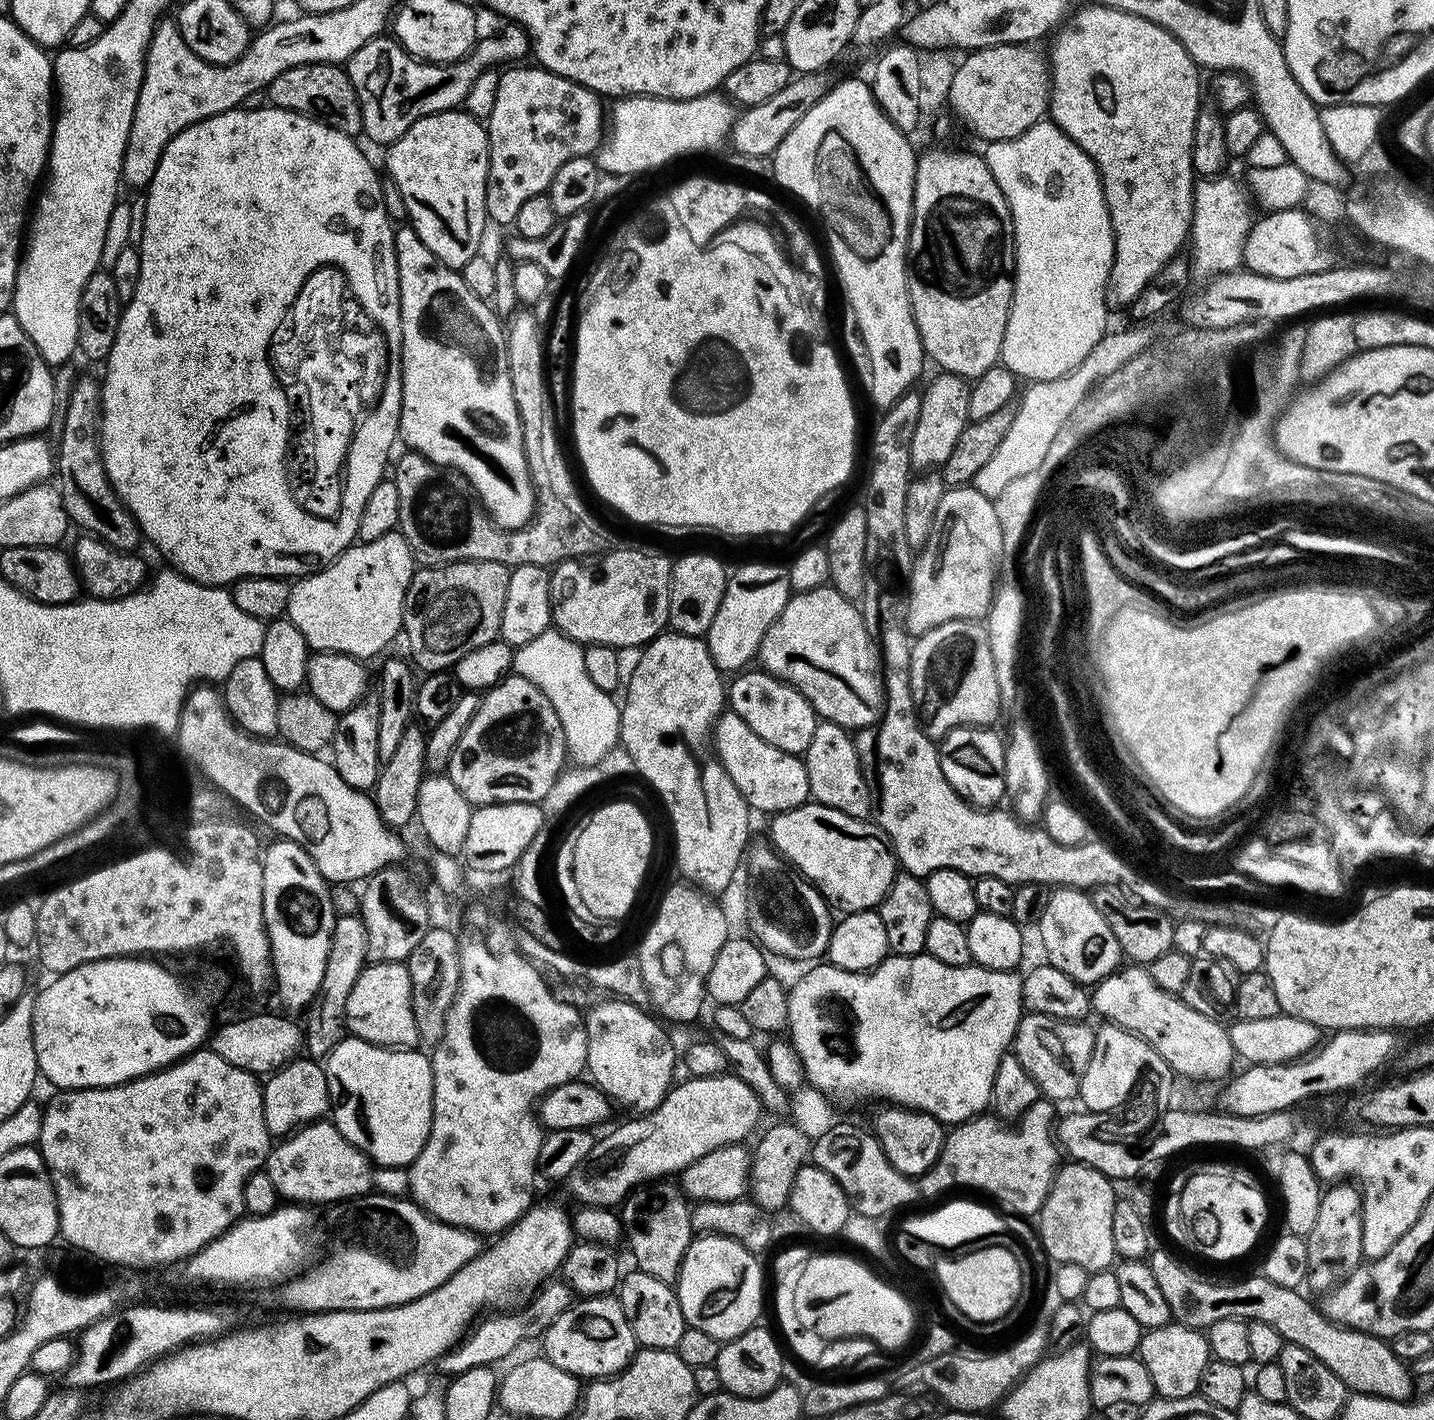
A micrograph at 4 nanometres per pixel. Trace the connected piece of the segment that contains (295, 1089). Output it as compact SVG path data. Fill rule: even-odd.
M297 1058L279 1068L263 1081L262 1110L268 1133L274 1138L284 1138L315 1120L325 1119L330 1112L328 1089L330 1081L324 1073L324 1064L311 1058Z

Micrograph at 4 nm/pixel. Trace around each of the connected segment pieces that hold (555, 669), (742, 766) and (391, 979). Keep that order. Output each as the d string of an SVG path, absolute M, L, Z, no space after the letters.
M555 630L540 631L534 639L528 640L515 649L512 670L515 675L534 682L534 686L538 686L538 690L542 690L542 694L546 694L546 698L550 698L550 706L554 706L554 710L562 722L564 743L571 763L573 760L576 764L588 766L590 761L599 759L604 752L607 752L609 746L614 746L619 741L621 705L617 701L615 704L612 701L615 699L609 693L598 690L598 686L594 686L594 682L590 682L590 674L586 674L584 648L575 640L571 640L569 636L564 636Z
M725 710L720 713L714 729L714 743L726 774L730 774L734 786L738 786L744 795L749 809L756 811L757 808L767 814L789 812L809 799L808 775L803 759L797 753L766 742L766 738L758 738L758 734L754 734L736 712Z
M404 962L369 963L358 974L358 982L346 1002L346 1022L351 1035L383 1048L412 1050L420 1044L416 1025L416 1011L412 1008L412 974Z

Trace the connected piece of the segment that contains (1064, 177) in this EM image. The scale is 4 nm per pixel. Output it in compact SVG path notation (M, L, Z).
M1045 118L1017 140L994 140L982 155L1012 211L1016 236L1016 274L1010 318L1000 360L1016 378L1054 380L1076 370L1094 344L1109 331L1110 309L1104 302L1106 282L1114 262L1114 234L1096 163L1051 119Z

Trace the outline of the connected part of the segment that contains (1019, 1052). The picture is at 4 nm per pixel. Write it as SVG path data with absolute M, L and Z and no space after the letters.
M1028 1012L1021 1015L1020 1024L1016 1028L1014 1055L1026 1068L1026 1074L1030 1074L1030 1078L1039 1086L1041 1097L1061 1102L1079 1093L1094 1044L1095 1031L1088 1022L1059 1020L1046 1014Z

